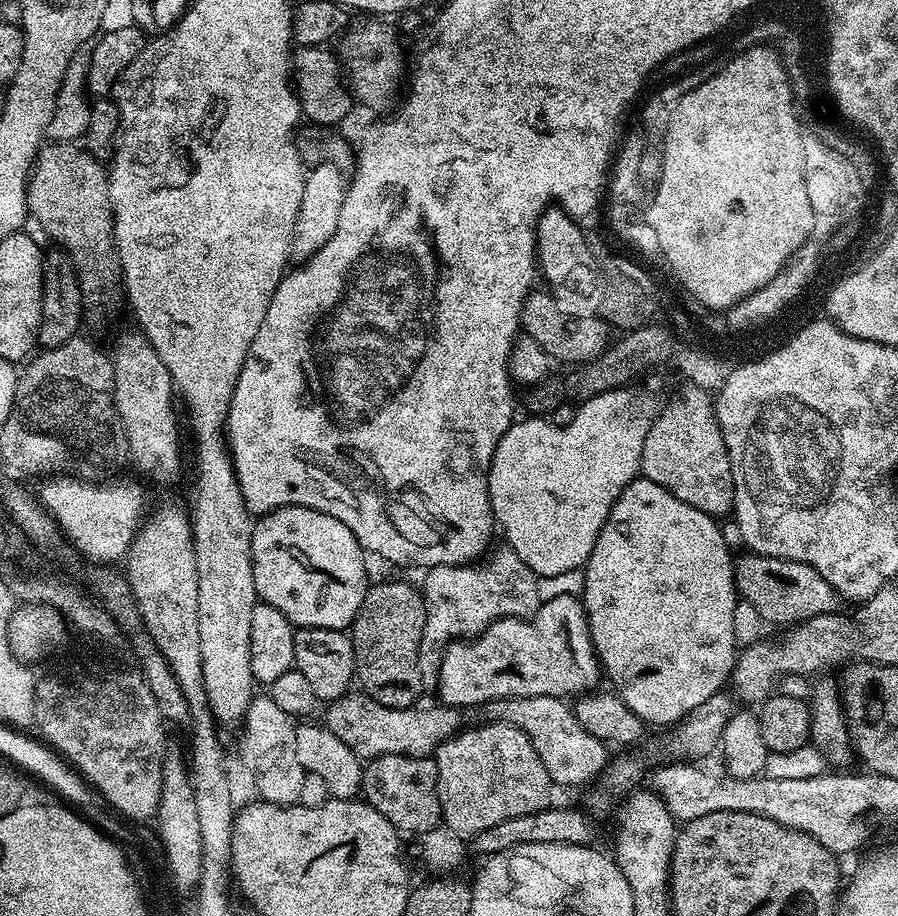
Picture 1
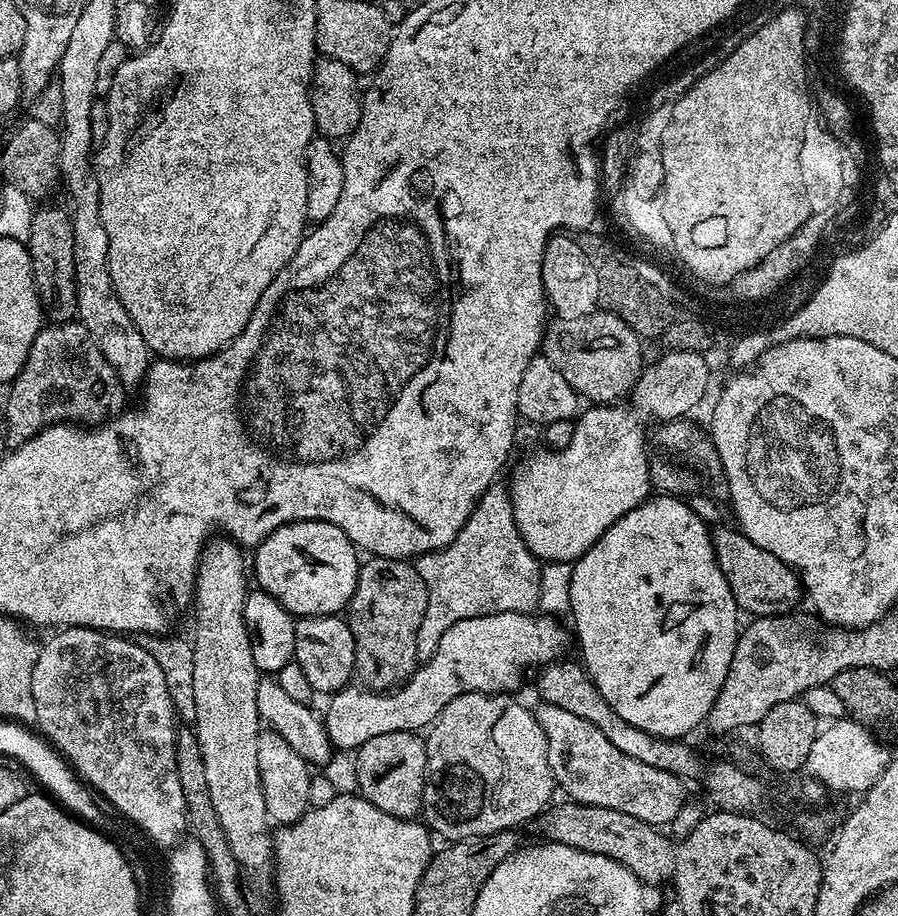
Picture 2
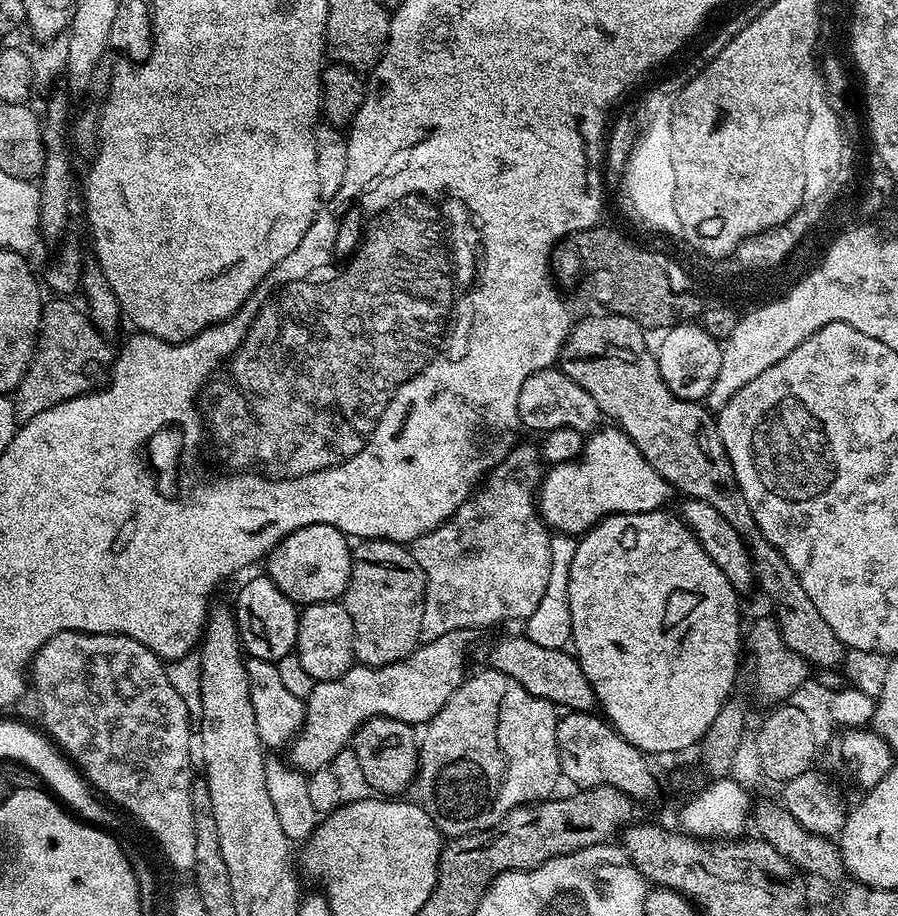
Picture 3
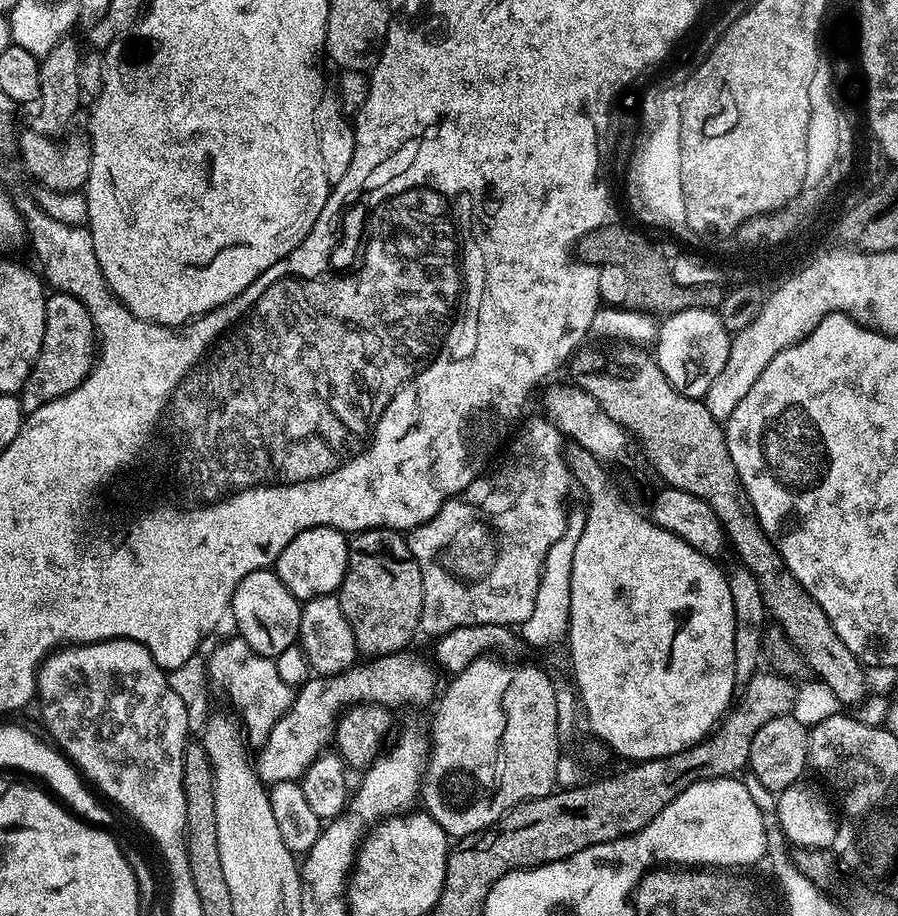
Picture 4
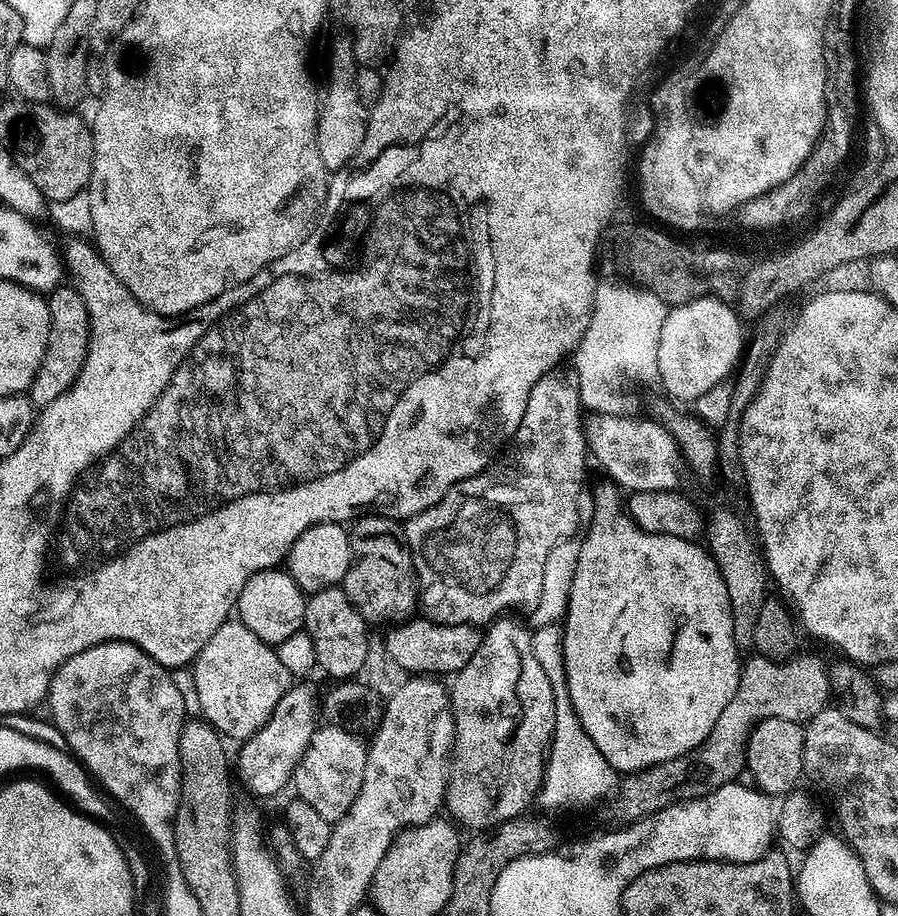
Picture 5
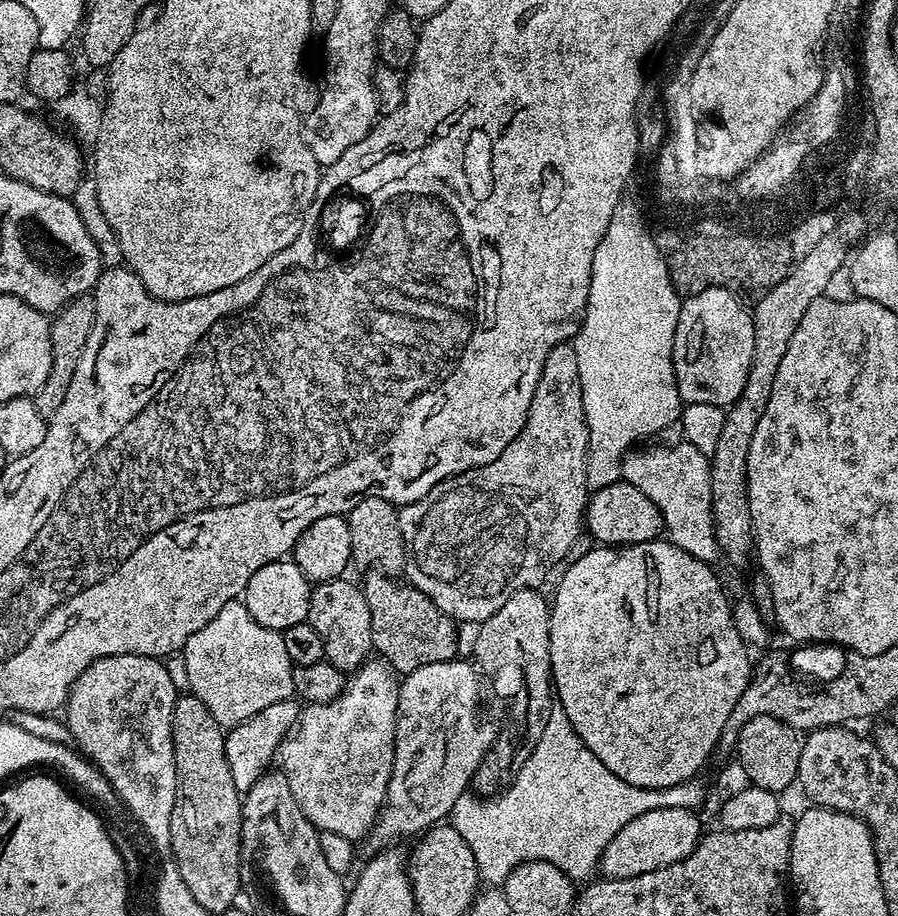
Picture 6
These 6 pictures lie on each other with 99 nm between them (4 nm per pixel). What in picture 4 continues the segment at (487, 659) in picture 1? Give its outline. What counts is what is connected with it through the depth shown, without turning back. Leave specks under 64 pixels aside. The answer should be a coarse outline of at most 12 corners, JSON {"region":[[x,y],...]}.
{"region":[[411,651],[309,678],[255,753],[262,783],[299,781],[342,706],[437,692]]}

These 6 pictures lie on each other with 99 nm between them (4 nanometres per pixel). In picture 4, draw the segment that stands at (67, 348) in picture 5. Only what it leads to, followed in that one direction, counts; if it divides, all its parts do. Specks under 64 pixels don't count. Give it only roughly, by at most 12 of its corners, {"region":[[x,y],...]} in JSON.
{"region":[[53,291],[21,413],[69,396],[97,355],[86,306]]}

